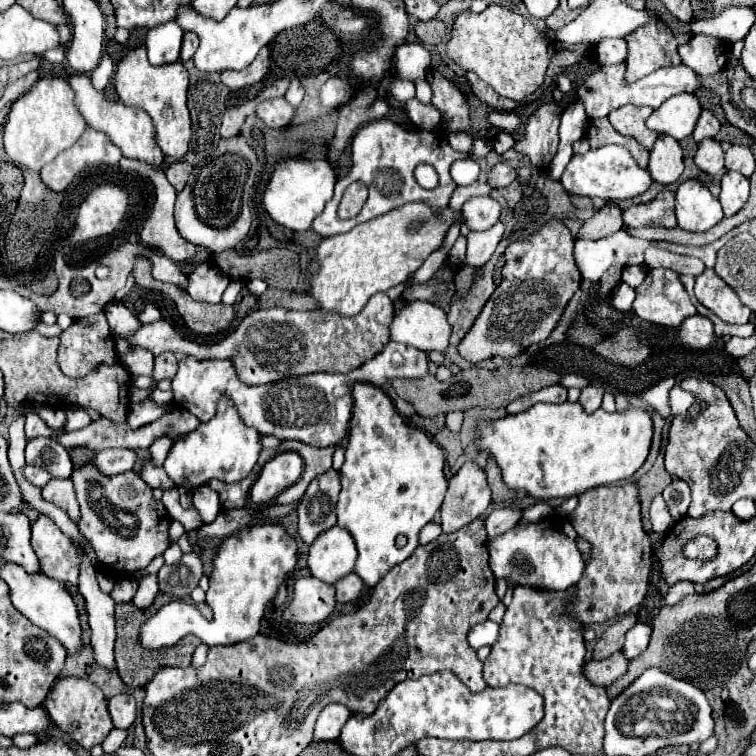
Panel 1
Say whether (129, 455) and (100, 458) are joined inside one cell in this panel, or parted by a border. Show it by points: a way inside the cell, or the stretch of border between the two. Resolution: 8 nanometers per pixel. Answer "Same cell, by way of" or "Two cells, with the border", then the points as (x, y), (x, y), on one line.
Same cell, by way of (125, 453)

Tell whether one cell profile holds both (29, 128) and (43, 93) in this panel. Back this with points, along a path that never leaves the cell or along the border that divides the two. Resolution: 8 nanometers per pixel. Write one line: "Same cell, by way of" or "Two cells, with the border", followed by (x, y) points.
Same cell, by way of (47, 115)

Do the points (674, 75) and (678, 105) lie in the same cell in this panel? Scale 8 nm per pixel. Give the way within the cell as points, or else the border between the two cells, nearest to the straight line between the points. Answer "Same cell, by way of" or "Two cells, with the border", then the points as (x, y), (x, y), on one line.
Two cells, with the border (653, 109), (657, 109), (663, 102), (677, 94), (682, 94), (683, 92), (695, 93)

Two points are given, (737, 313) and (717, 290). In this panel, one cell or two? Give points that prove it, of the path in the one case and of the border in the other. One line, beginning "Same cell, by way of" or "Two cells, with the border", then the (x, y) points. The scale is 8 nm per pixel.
Same cell, by way of (729, 301)

